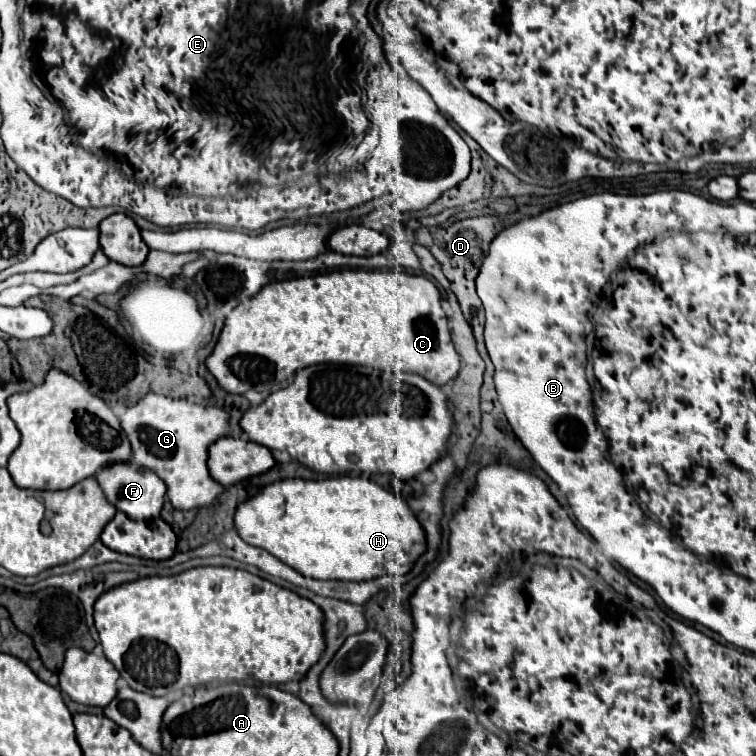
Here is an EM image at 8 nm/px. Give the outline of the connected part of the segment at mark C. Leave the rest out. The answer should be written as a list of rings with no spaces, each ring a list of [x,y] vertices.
[[[342,269],[342,271],[332,271],[332,273],[324,273],[324,275],[314,275],[314,277],[300,277],[300,279],[290,279],[290,281],[280,281],[280,283],[270,283],[266,285],[260,295],[254,295],[252,299],[242,301],[228,317],[224,323],[224,329],[220,333],[218,345],[214,349],[214,353],[206,359],[206,367],[210,369],[210,373],[218,379],[220,387],[226,389],[228,393],[246,393],[250,389],[254,391],[274,391],[276,385],[288,381],[298,369],[304,369],[312,363],[332,363],[337,365],[361,365],[370,367],[370,369],[378,369],[386,375],[391,375],[391,369],[394,373],[416,373],[416,375],[424,375],[424,379],[428,379],[434,385],[444,385],[450,379],[454,379],[458,375],[458,367],[460,367],[460,359],[458,353],[452,345],[450,339],[450,329],[448,329],[448,319],[442,311],[440,305],[442,297],[438,287],[426,279],[424,275],[408,275],[404,271],[398,269],[382,269],[382,271],[366,271],[366,269]]]

